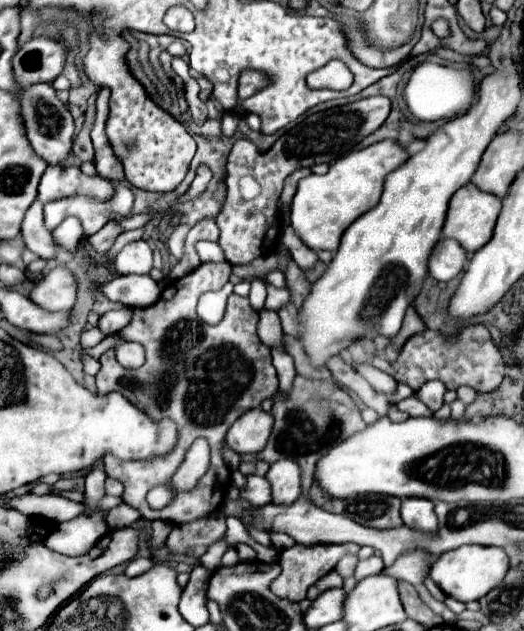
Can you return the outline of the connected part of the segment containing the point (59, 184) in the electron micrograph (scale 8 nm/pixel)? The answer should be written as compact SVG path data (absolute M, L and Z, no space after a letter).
M49 166L41 176L39 200L43 204L69 198L69 196L89 196L99 202L109 202L115 194L115 186L99 176L89 178L75 166Z

